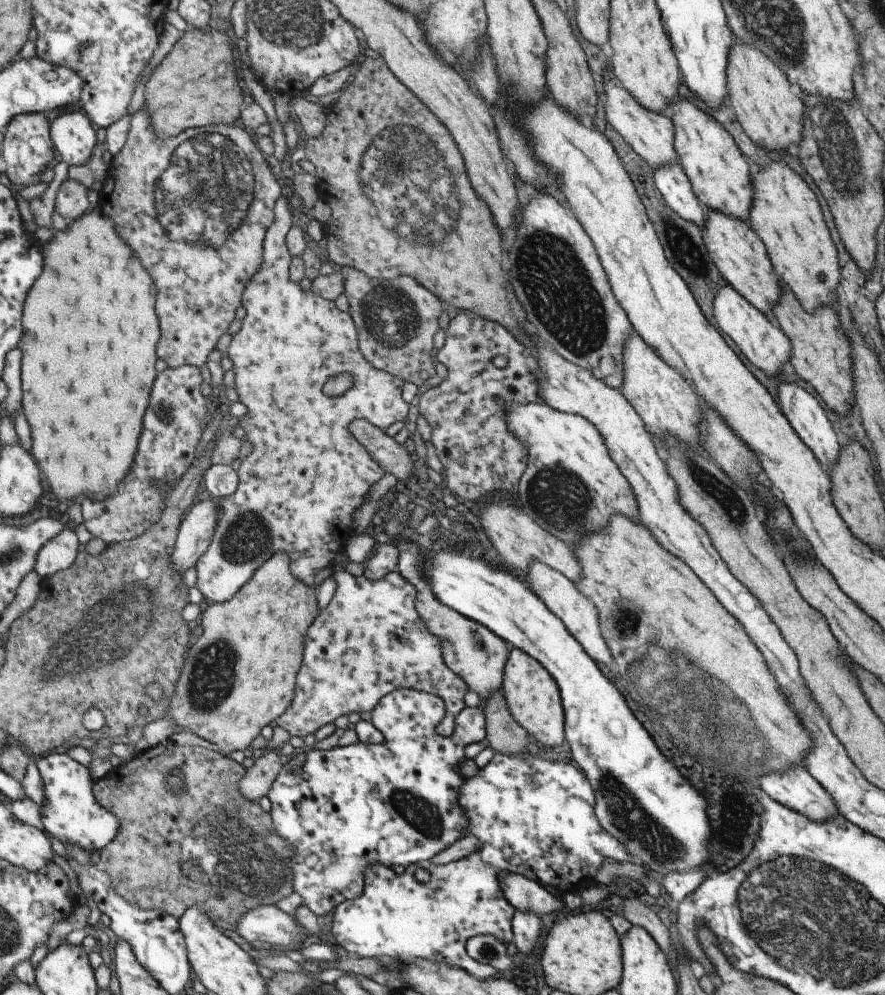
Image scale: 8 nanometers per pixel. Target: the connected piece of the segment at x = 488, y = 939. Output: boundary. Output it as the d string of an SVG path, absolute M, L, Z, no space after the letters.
M484 934L468 938L464 947L469 958L479 964L492 966L498 975L507 977L514 968L512 960L507 956L506 944L494 936Z

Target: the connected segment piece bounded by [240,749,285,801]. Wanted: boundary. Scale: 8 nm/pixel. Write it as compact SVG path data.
M265 749L240 782L240 791L252 801L263 798L283 768L284 761L283 757L275 753L275 749Z

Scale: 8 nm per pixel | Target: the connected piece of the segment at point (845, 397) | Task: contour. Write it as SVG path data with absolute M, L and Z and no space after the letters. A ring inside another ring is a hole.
M780 286L780 300L772 310L775 323L789 339L791 368L819 394L829 410L837 416L847 416L855 405L852 379L852 344L848 334L839 324L834 308L821 307L812 315L806 313L799 301L785 286Z

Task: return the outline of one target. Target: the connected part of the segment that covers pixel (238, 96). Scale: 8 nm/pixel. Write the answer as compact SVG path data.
M188 28L174 49L155 68L145 86L145 107L154 120L154 129L162 138L177 136L189 128L203 128L215 124L233 124L242 116L243 90L237 78L237 66L233 56L233 44L225 31L215 29Z

